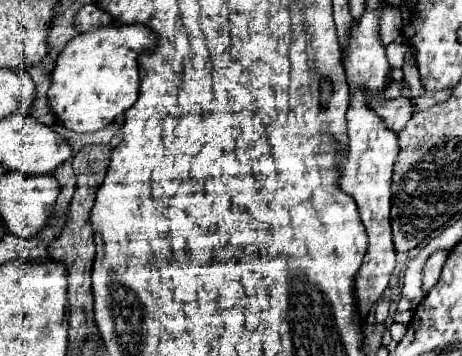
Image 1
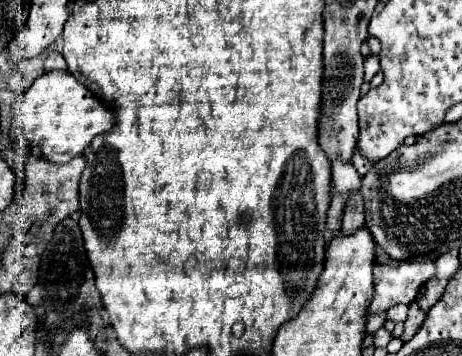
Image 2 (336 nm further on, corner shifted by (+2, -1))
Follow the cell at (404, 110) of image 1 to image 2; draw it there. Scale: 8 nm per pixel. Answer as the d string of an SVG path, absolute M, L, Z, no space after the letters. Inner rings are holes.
M355 192L345 208L343 214L343 226L341 232L355 232L355 228L361 228L365 224L365 216L363 216L363 200L361 194Z

